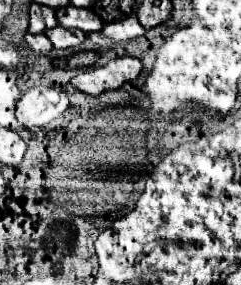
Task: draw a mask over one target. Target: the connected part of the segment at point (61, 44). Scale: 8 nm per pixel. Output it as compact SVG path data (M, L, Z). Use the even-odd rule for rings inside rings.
M55 26L51 30L45 30L45 36L53 42L53 48L57 48L57 50L79 46L85 40L85 32L81 32L81 30L65 30L63 26Z

